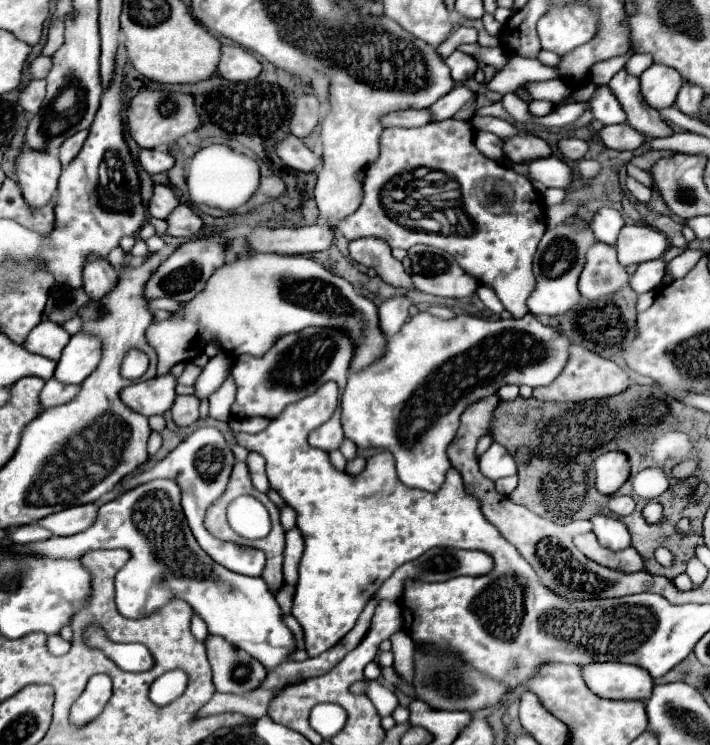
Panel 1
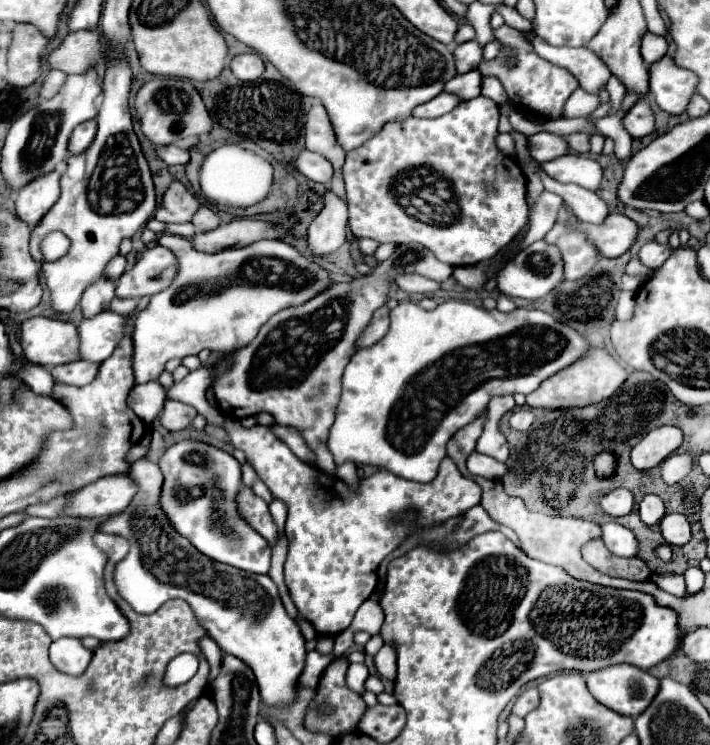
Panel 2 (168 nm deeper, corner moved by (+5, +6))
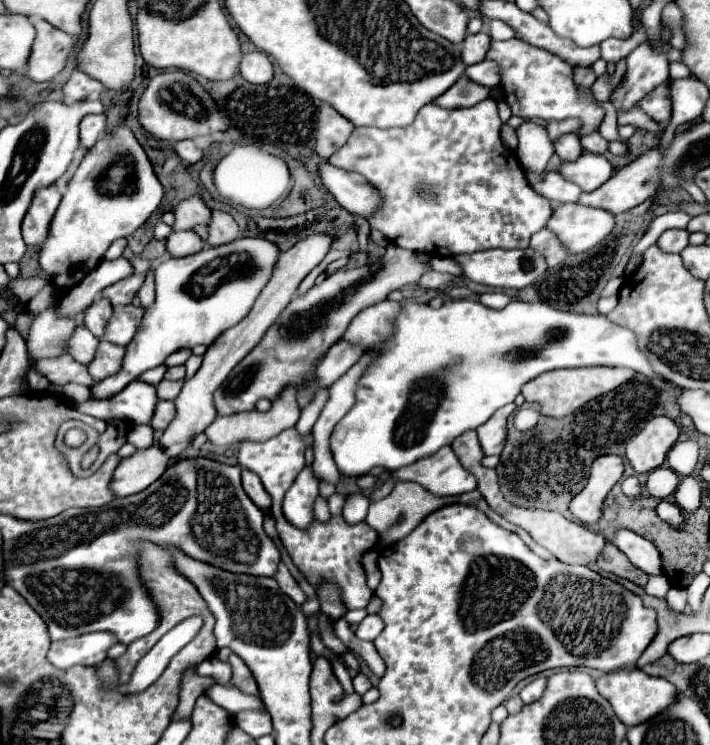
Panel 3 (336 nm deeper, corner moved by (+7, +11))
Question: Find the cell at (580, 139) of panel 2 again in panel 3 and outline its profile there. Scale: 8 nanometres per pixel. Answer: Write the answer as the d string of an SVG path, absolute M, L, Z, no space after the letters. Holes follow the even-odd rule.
M591 133L591 135L581 137L581 145L583 145L585 151L589 151L589 153L599 153L599 155L607 153L607 147L609 147L609 143L607 143L599 133Z

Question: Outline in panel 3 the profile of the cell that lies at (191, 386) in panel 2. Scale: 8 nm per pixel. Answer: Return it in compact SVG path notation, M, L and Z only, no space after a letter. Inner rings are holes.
M179 379L179 381L161 381L159 385L157 385L157 397L159 399L165 399L165 401L173 401L177 395L179 395L179 391L181 391L181 387L183 387L183 381Z

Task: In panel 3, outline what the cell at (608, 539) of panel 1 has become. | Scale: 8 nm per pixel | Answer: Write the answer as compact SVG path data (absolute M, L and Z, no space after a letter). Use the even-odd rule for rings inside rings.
M619 529L615 533L613 545L617 545L629 561L633 561L635 567L645 571L647 575L661 575L661 553L659 549L647 541L645 537L629 531L629 529Z

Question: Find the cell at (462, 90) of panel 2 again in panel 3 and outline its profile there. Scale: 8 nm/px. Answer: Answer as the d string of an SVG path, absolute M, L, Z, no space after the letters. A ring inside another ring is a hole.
M489 59L467 67L465 75L469 79L473 79L475 83L481 83L481 85L487 85L487 87L499 85L499 65L495 61L489 61Z

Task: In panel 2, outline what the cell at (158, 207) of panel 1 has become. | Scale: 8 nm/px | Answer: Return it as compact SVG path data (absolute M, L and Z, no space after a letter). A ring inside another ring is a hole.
M173 182L165 190L163 202L153 216L155 220L161 220L161 222L181 224L181 222L189 222L199 206L201 206L199 200L181 182Z

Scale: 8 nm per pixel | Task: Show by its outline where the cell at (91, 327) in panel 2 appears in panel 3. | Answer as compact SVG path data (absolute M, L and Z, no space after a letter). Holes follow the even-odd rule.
M135 305L113 307L113 317L111 317L101 341L109 341L115 345L129 345L141 327L143 313L145 313L145 309L135 307Z

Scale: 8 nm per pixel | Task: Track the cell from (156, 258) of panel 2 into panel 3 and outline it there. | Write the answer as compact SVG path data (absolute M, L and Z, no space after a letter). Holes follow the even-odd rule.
M133 273L131 277L127 279L121 279L119 283L115 285L109 285L103 289L103 297L111 301L111 305L129 305L133 301L133 297L137 295L139 287L143 285L143 279L145 279L145 273Z

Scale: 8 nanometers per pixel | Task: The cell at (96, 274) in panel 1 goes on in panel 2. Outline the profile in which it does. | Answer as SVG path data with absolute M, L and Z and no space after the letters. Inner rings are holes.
M99 278L99 282L93 282L81 298L81 310L85 318L91 318L103 310L109 308L109 302L115 298L115 280L111 278Z

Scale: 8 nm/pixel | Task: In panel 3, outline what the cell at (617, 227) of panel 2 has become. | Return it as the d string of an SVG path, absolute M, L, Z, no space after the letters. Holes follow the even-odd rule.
M559 205L547 229L563 243L569 253L583 253L599 245L615 227L615 217L603 209L583 207L583 205Z

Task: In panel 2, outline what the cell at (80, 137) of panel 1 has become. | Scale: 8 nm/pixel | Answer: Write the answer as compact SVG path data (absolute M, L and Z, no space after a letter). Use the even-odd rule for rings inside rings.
M87 120L83 124L79 124L73 134L71 134L71 142L67 146L69 154L67 156L75 156L79 152L83 152L95 138L95 132L97 132L97 122L95 120Z

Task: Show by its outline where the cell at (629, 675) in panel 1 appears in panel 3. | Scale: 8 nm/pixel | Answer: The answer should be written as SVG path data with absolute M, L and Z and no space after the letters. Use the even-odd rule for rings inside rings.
M619 669L603 675L601 679L597 679L597 691L611 703L615 715L627 727L639 725L641 721L649 721L649 717L655 717L657 713L661 713L661 709L669 709L669 705L673 705L673 701L677 701L679 697L675 685L661 677L651 677L639 669Z

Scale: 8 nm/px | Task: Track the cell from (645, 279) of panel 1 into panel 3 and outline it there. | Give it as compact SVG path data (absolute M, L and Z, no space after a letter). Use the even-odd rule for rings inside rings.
M669 229L659 237L657 245L667 253L681 253L681 249L685 249L689 245L689 231Z

